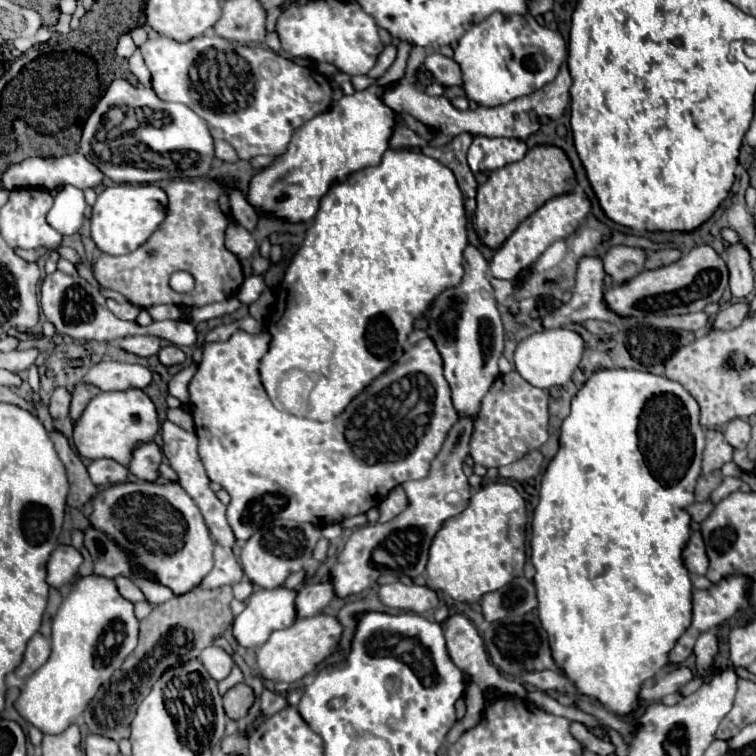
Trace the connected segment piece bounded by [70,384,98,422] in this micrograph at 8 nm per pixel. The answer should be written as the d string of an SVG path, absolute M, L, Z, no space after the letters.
M76 386L72 392L72 406L70 406L70 418L76 422L78 416L82 416L82 412L86 410L86 404L98 394L96 388L92 386Z

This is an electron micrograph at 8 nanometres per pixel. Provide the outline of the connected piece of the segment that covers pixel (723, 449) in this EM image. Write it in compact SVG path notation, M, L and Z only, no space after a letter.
M708 430L706 432L706 450L704 450L704 462L702 462L702 472L710 474L712 470L722 468L726 462L732 460L734 448L724 440L720 430Z

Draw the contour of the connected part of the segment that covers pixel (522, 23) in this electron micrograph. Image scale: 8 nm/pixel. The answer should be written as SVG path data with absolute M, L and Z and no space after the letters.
M498 12L472 26L454 50L454 60L464 74L466 96L482 106L500 106L540 90L554 80L564 56L566 44L558 32L542 28L530 14L504 18Z

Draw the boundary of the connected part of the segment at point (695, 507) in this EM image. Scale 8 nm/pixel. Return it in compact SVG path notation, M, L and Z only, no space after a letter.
M706 500L706 502L694 502L694 504L688 506L688 514L692 516L694 522L700 524L700 522L706 520L706 516L712 512L712 508L714 508L714 504L710 500Z

